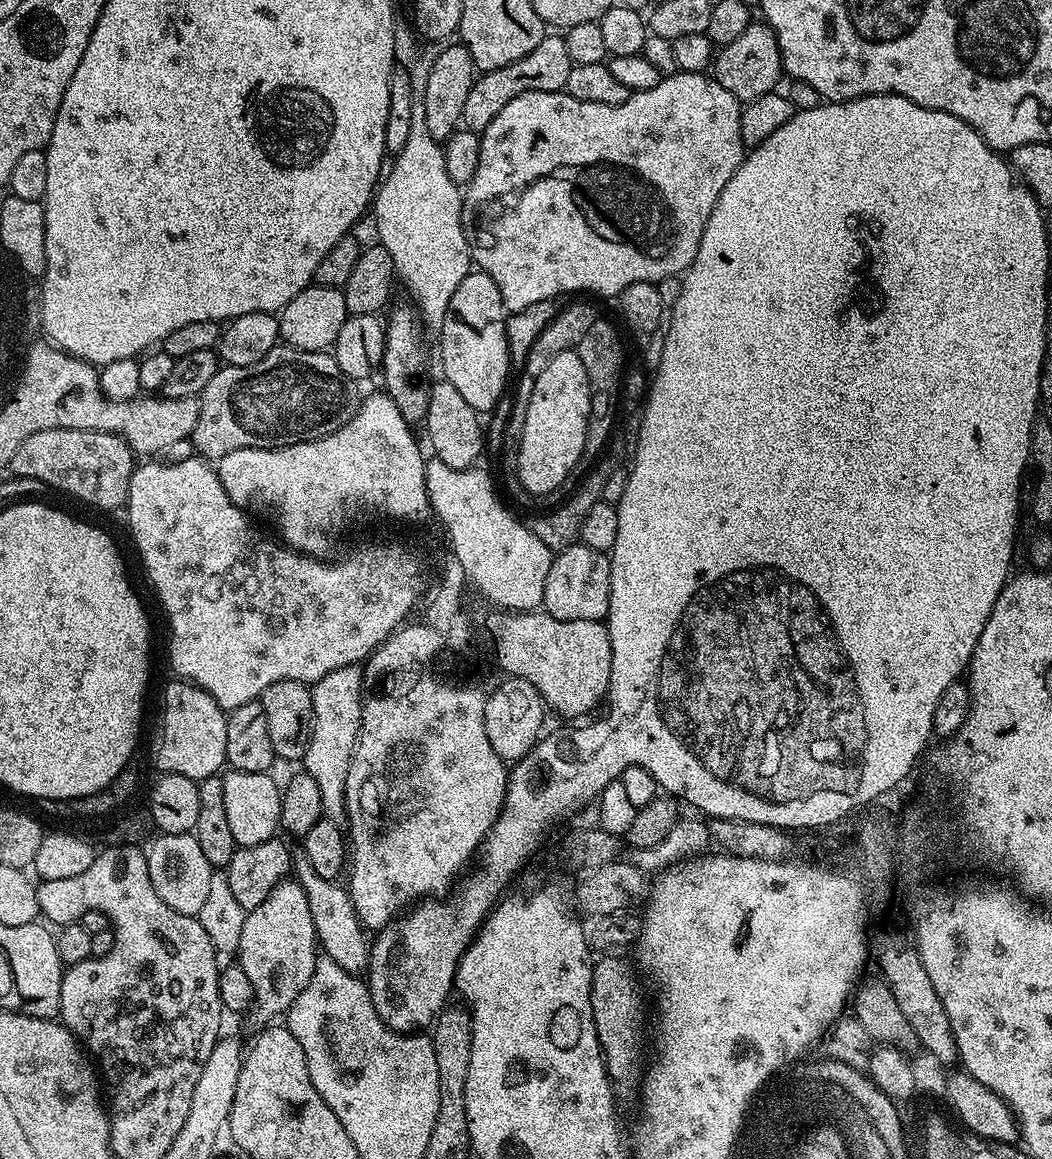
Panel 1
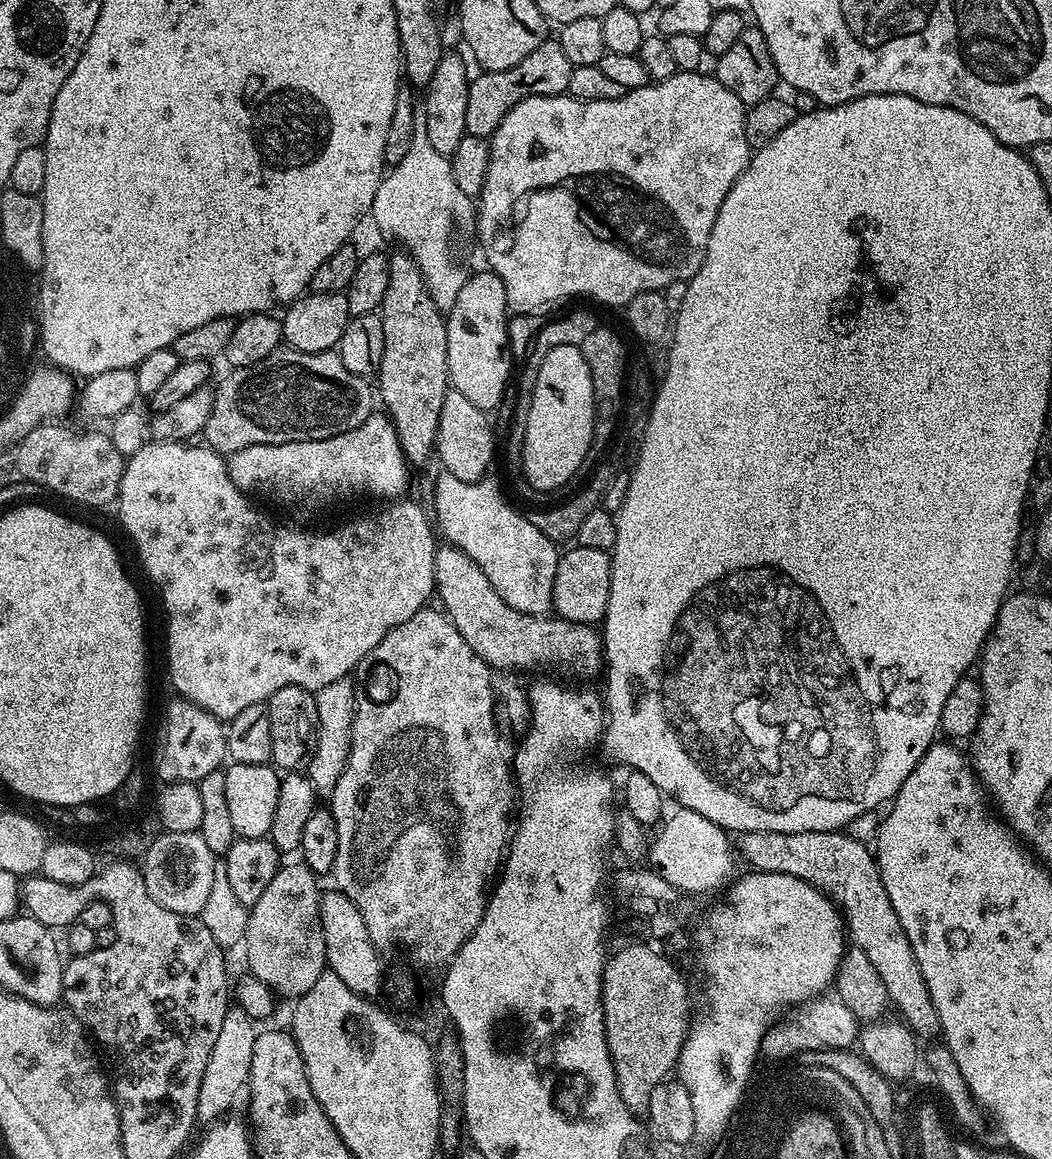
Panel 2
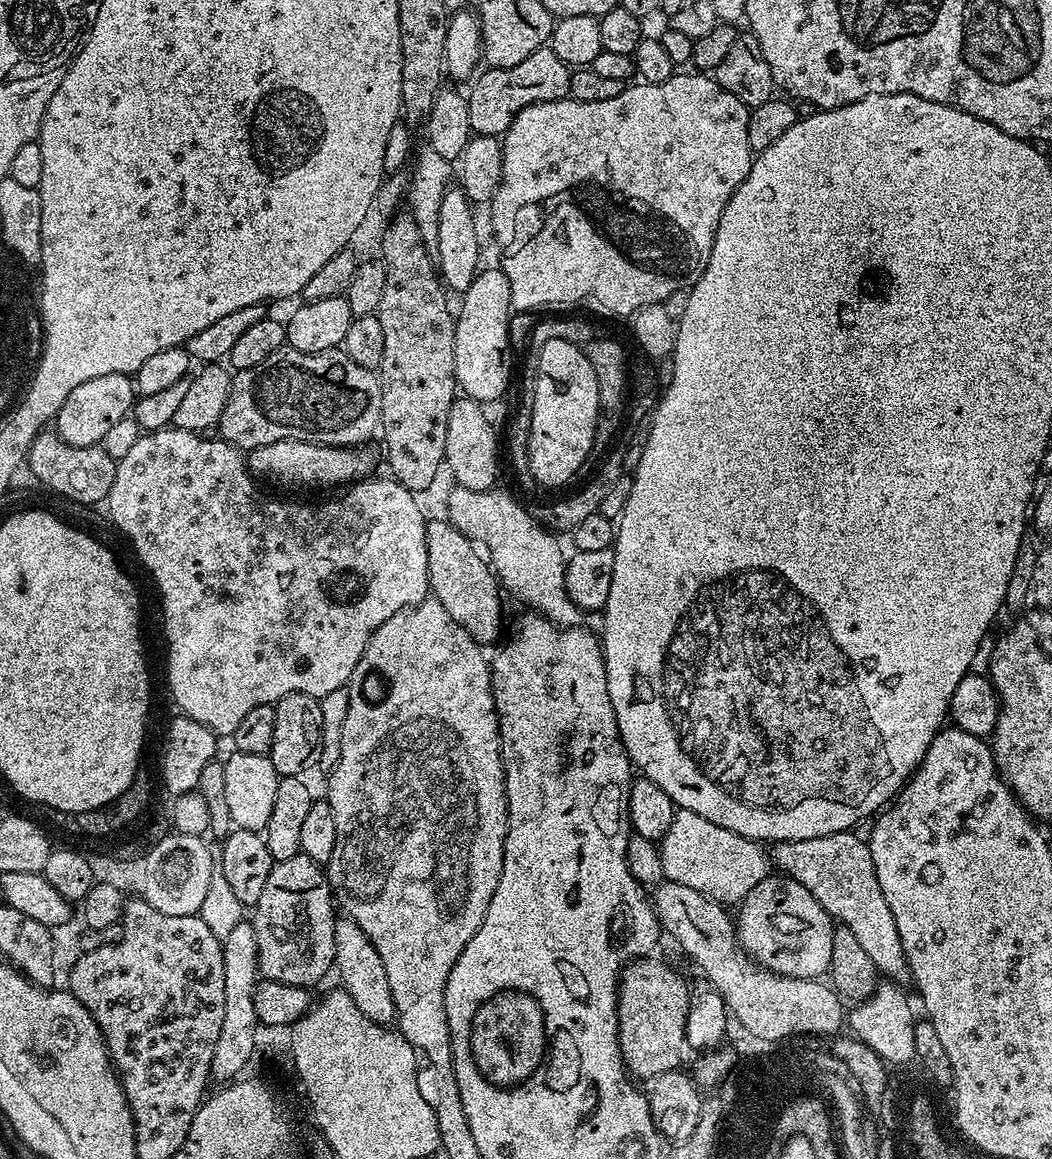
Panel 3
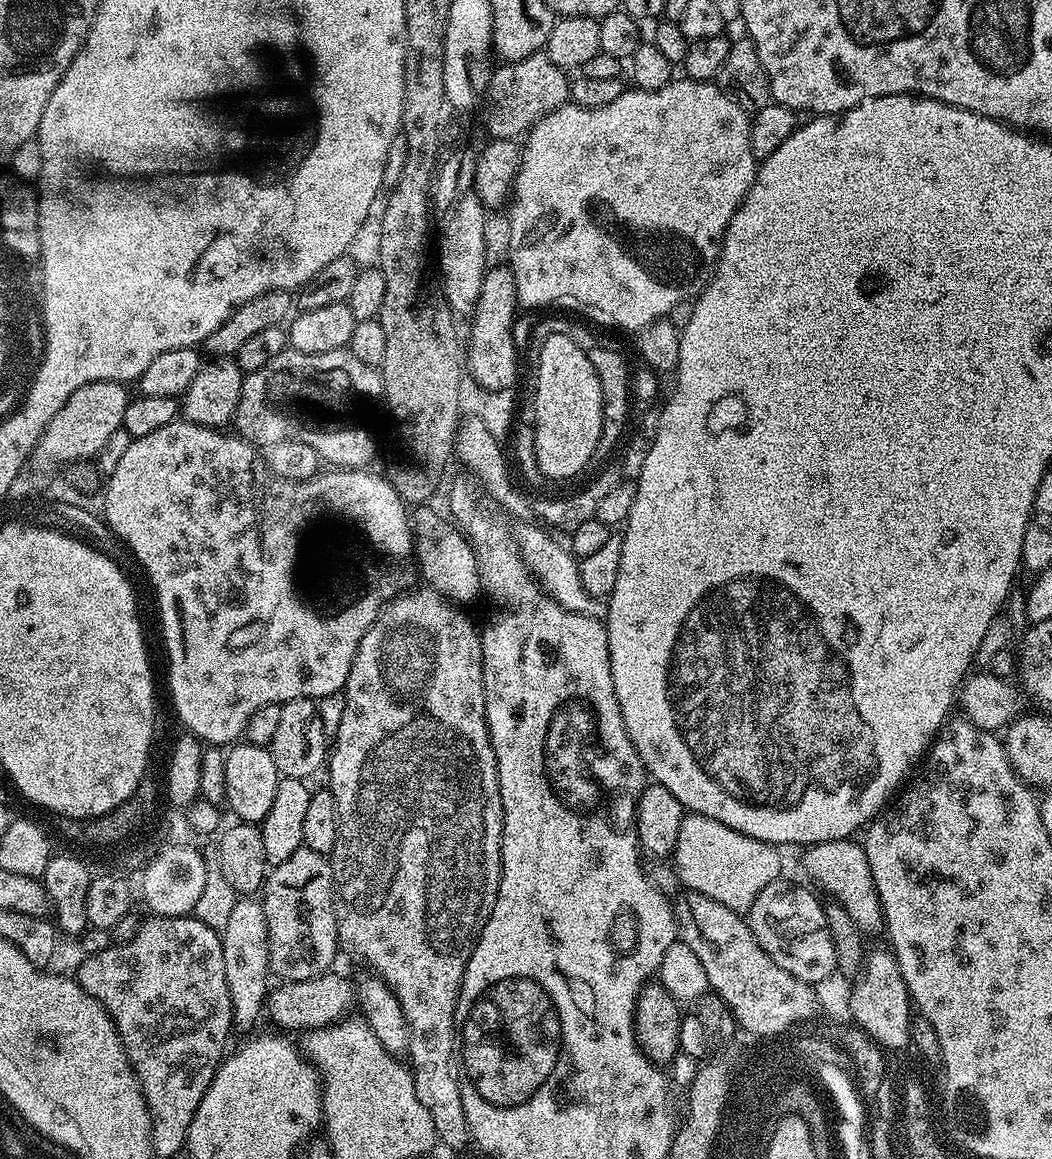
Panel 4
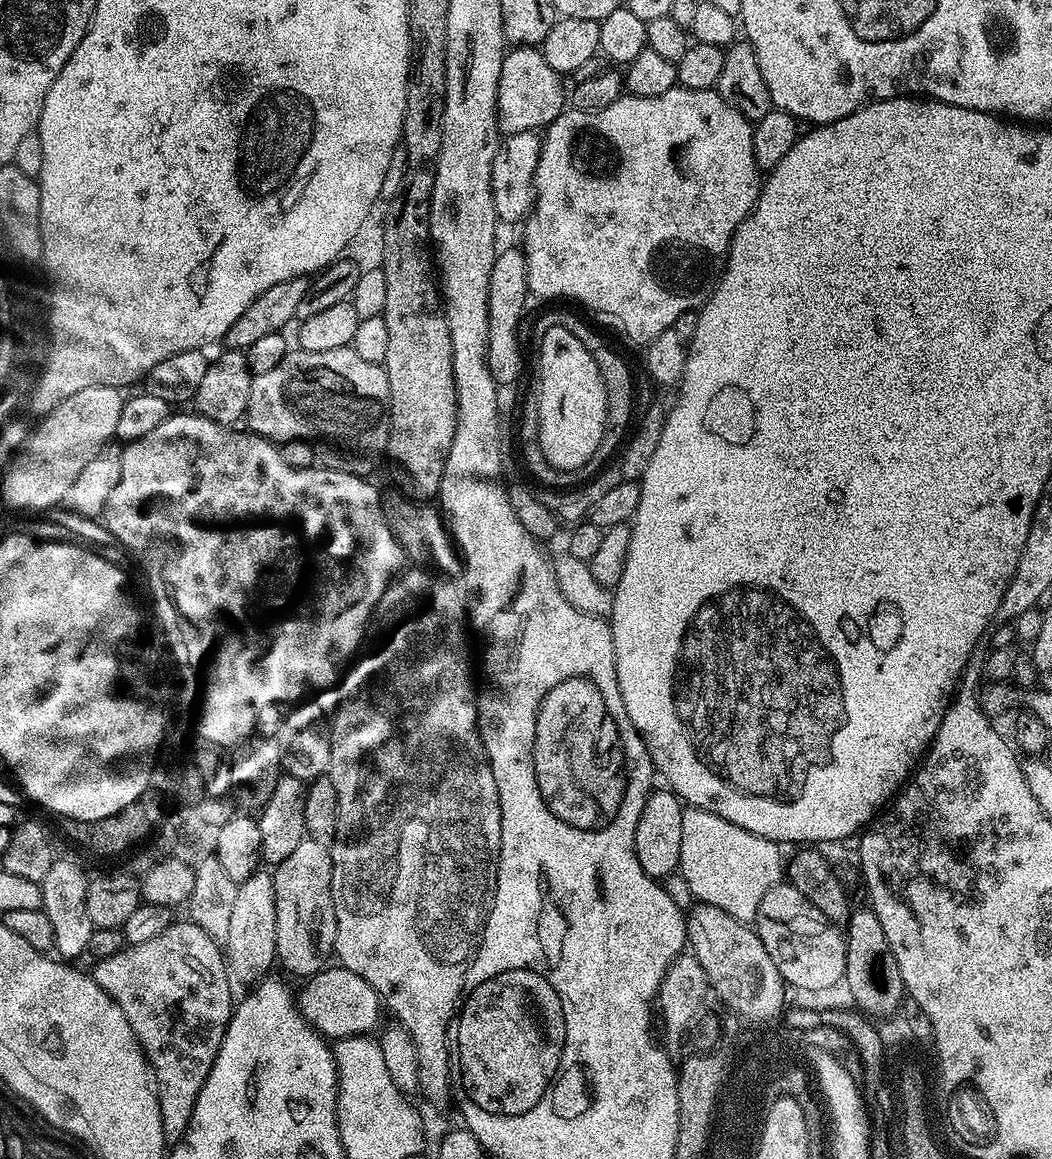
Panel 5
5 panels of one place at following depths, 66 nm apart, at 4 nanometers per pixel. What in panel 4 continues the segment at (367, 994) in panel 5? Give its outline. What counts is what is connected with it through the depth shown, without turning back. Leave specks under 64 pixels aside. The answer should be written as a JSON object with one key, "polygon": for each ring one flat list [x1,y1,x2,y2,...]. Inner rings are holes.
{"polygon":[[329,970,305,980,284,980,281,988,273,987,268,993,266,1014,269,1015,285,1033,303,1033,313,1028,325,1028,337,1020,345,1019,348,1012,357,1003,357,989,353,981,339,976,336,970],[285,1028,285,1029,284,1029],[304,1028,304,1029,303,1029]]}

